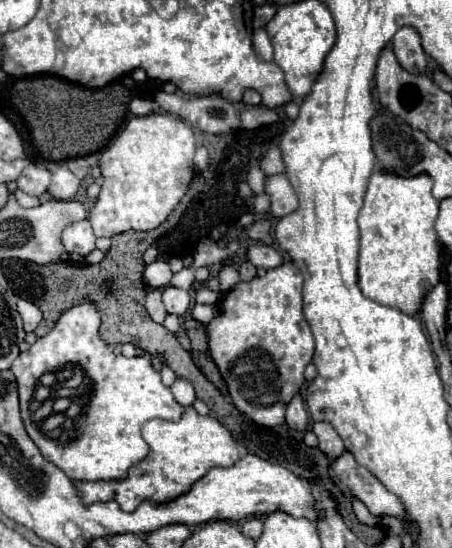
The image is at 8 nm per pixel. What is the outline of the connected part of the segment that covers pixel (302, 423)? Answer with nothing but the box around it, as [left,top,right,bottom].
[285,393,309,431]

